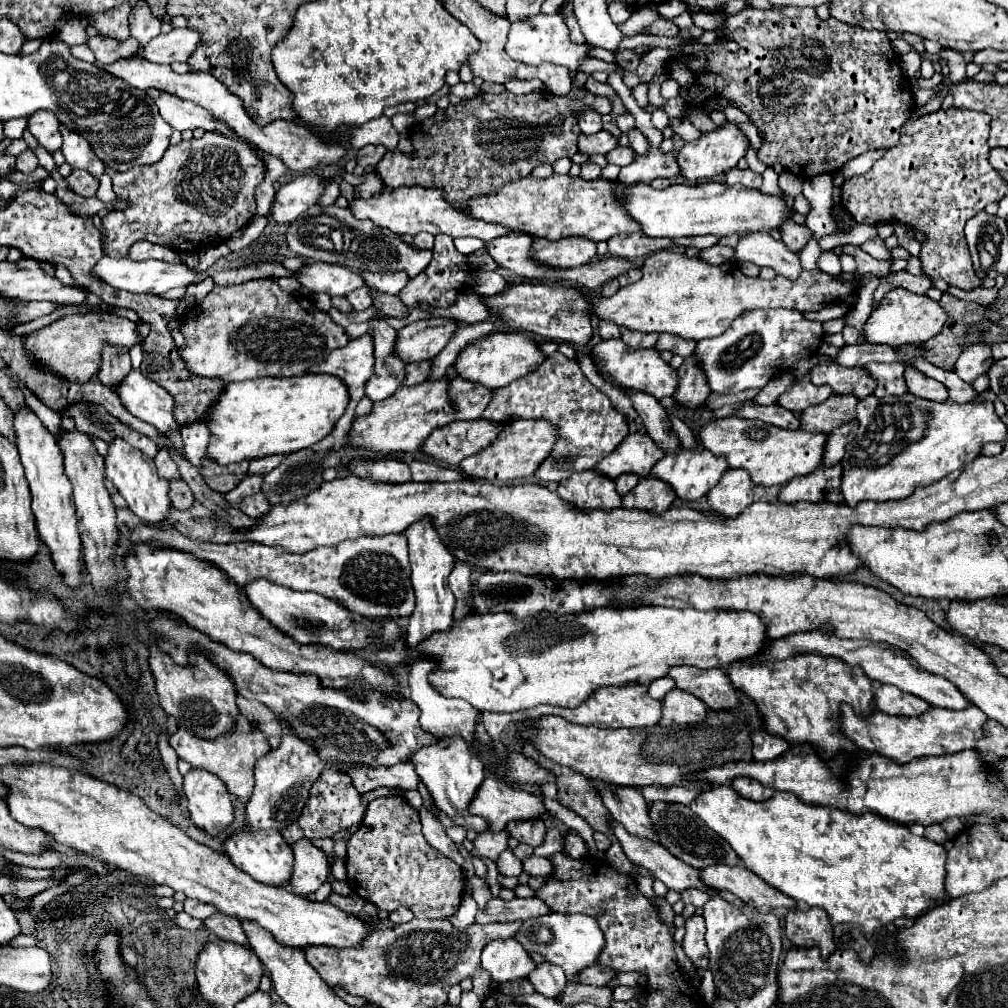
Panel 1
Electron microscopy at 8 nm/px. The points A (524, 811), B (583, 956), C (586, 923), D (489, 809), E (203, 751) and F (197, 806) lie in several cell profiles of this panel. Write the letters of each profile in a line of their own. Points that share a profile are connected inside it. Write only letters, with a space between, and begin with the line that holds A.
A D
B C
E
F

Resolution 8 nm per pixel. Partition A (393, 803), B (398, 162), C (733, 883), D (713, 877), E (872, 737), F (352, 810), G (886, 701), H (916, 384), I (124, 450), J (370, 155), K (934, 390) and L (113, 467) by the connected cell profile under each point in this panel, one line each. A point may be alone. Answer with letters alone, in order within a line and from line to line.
A
B
C D
E
F
G
H K
I L
J

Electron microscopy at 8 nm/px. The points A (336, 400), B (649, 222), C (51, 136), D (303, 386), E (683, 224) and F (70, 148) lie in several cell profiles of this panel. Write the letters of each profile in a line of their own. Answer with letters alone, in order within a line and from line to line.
A D
B E
C
F

